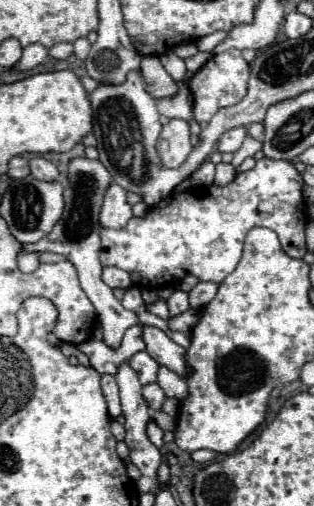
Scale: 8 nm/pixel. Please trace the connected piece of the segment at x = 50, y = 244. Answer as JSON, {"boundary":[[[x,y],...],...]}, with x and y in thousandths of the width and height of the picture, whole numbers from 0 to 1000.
{"boundary":[[[232,312],[220,320],[213,352],[201,360],[207,360],[207,403],[220,407],[220,423],[201,427],[182,439],[182,447],[169,451],[169,458],[156,458],[124,478],[67,482],[67,494],[54,506],[61,534],[67,538],[105,538],[124,526],[124,502],[131,498],[182,498],[182,502],[201,502],[207,510],[220,510],[232,518],[232,526],[245,530],[264,577],[277,581],[277,589],[296,597],[296,605],[309,613],[309,628],[315,628],[322,648],[328,648],[328,676],[354,688],[379,688],[398,652],[411,644],[436,640],[443,628],[430,617],[398,613],[385,605],[385,597],[360,585],[360,573],[322,553],[328,526],[315,518],[315,415],[322,415],[328,383],[354,360],[354,344],[334,336],[334,328],[322,328],[315,316]]]}

